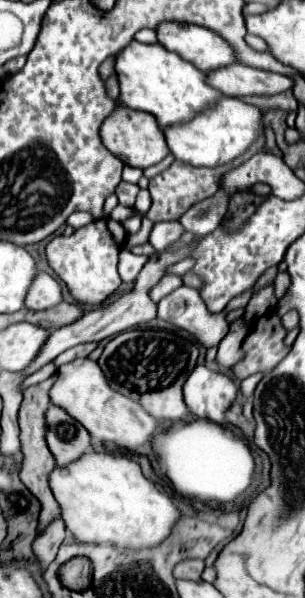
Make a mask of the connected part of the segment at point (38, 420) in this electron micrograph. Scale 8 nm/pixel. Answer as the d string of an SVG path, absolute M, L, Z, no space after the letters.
M58 373L50 375L46 381L38 383L38 385L32 385L28 389L24 389L24 399L22 399L22 405L20 405L20 411L18 411L18 425L20 425L20 443L22 443L22 453L24 453L24 463L22 463L22 471L20 471L20 479L24 481L24 485L28 485L28 489L40 499L42 503L42 513L40 513L40 529L42 525L50 523L56 515L58 515L58 503L52 495L52 489L50 489L50 473L54 471L56 467L56 459L52 457L48 445L46 445L46 439L44 439L44 431L46 431L46 423L44 423L44 415L46 415L46 409L50 405L50 397L48 397L48 391L50 387L54 385Z

